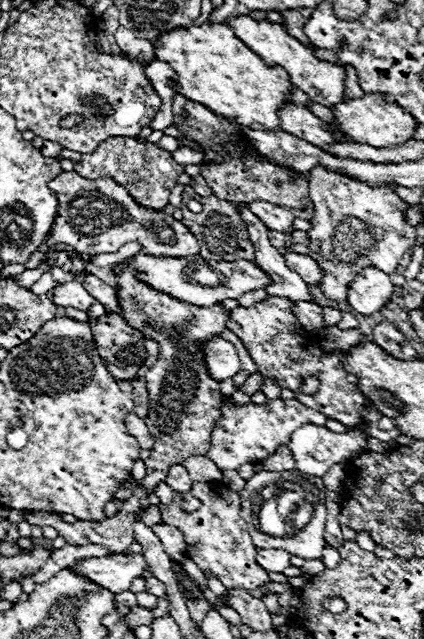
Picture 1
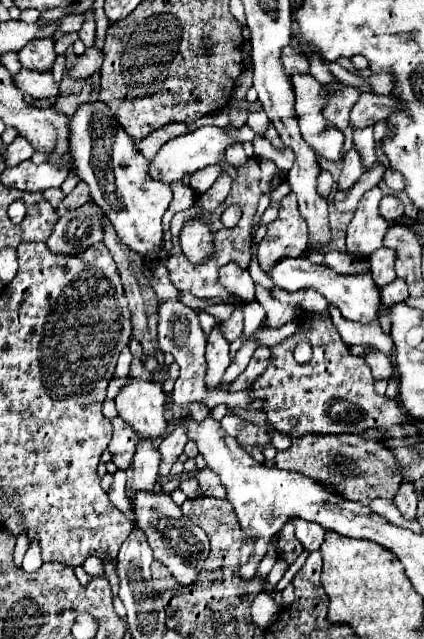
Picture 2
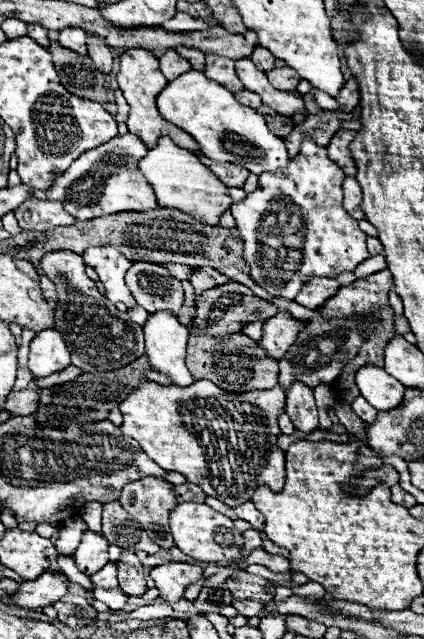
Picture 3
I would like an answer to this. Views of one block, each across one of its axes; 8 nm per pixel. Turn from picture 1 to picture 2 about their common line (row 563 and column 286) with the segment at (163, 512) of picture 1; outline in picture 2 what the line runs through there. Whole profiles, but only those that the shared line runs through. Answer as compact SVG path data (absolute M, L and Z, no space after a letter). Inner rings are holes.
M294 192L282 198L278 218L266 228L266 236L258 246L258 262L262 270L268 270L268 264L272 264L272 260L280 260L280 256L304 254L308 244L308 228L306 220L298 212Z

